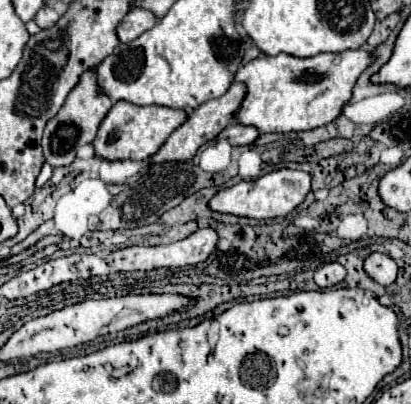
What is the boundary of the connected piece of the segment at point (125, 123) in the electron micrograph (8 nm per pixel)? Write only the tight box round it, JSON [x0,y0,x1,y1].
[93,100,187,160]

